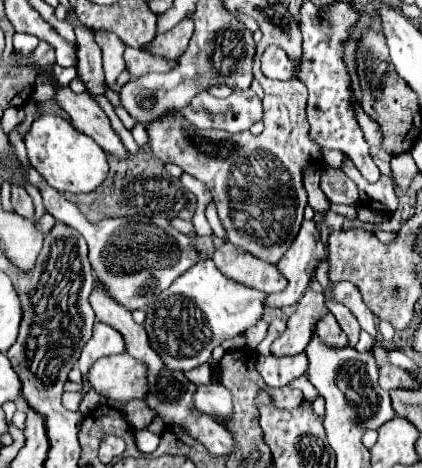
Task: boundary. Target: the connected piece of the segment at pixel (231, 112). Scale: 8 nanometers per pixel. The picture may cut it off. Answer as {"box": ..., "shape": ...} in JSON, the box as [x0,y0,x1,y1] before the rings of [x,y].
{"box":[182,88,262,134],"shape":[[[252,88],[234,90],[228,98],[214,98],[210,92],[202,92],[182,108],[182,114],[196,128],[236,134],[262,120],[262,102]]]}

